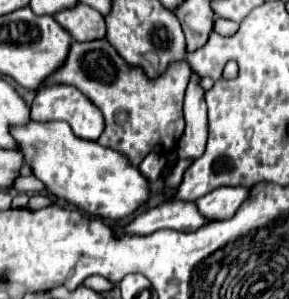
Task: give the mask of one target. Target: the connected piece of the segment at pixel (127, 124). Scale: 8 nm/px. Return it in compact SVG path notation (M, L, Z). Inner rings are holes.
M106 38L90 42L72 42L66 64L56 70L46 84L72 84L84 96L88 96L104 114L106 128L98 138L98 144L112 148L124 156L132 166L138 166L150 152L168 156L184 132L182 102L190 80L190 66L180 60L180 64L170 64L164 74L156 80L148 80L142 68L132 68L124 72L124 60L108 44Z

